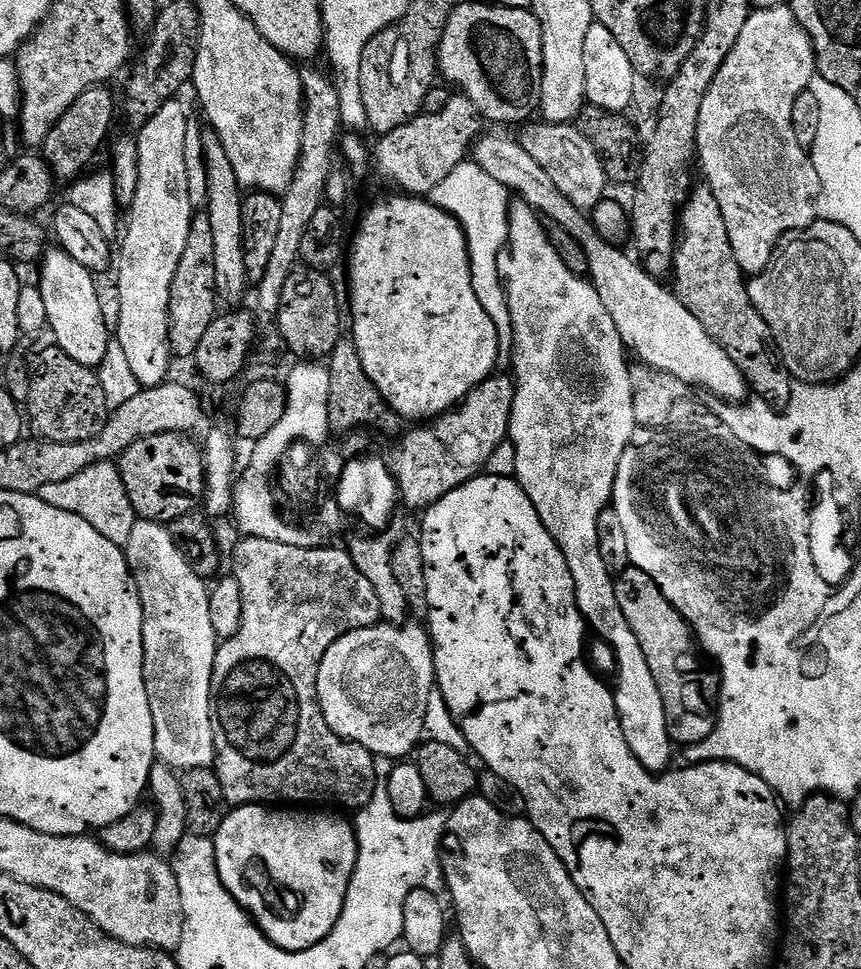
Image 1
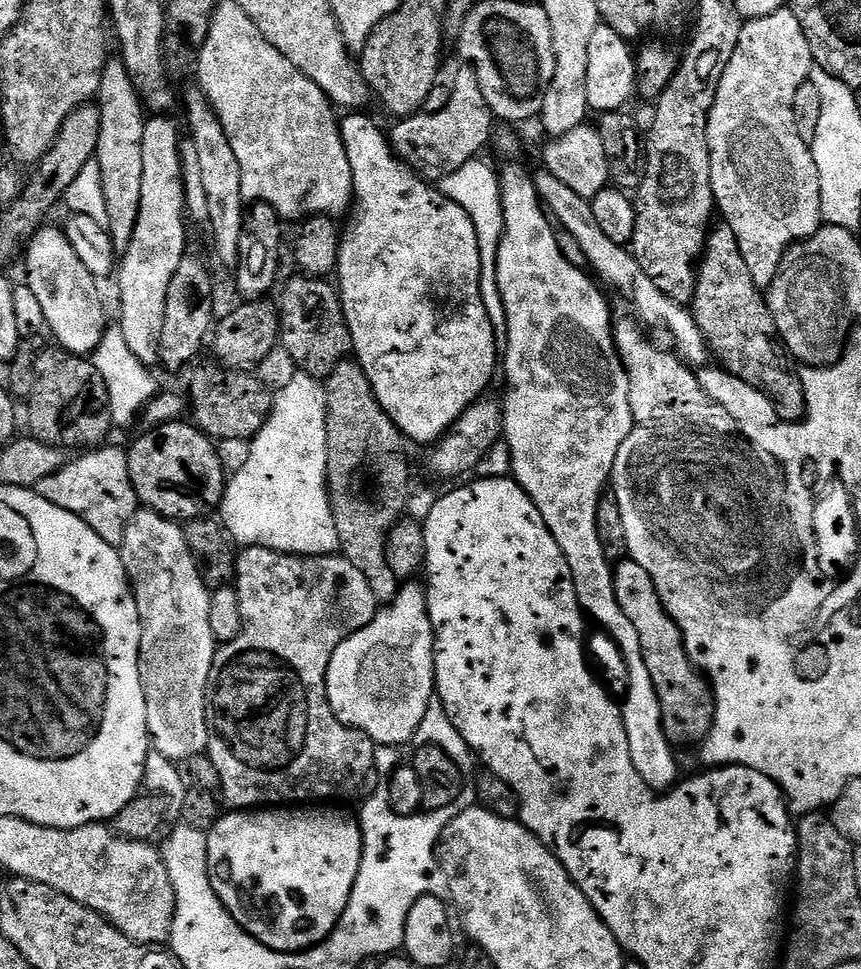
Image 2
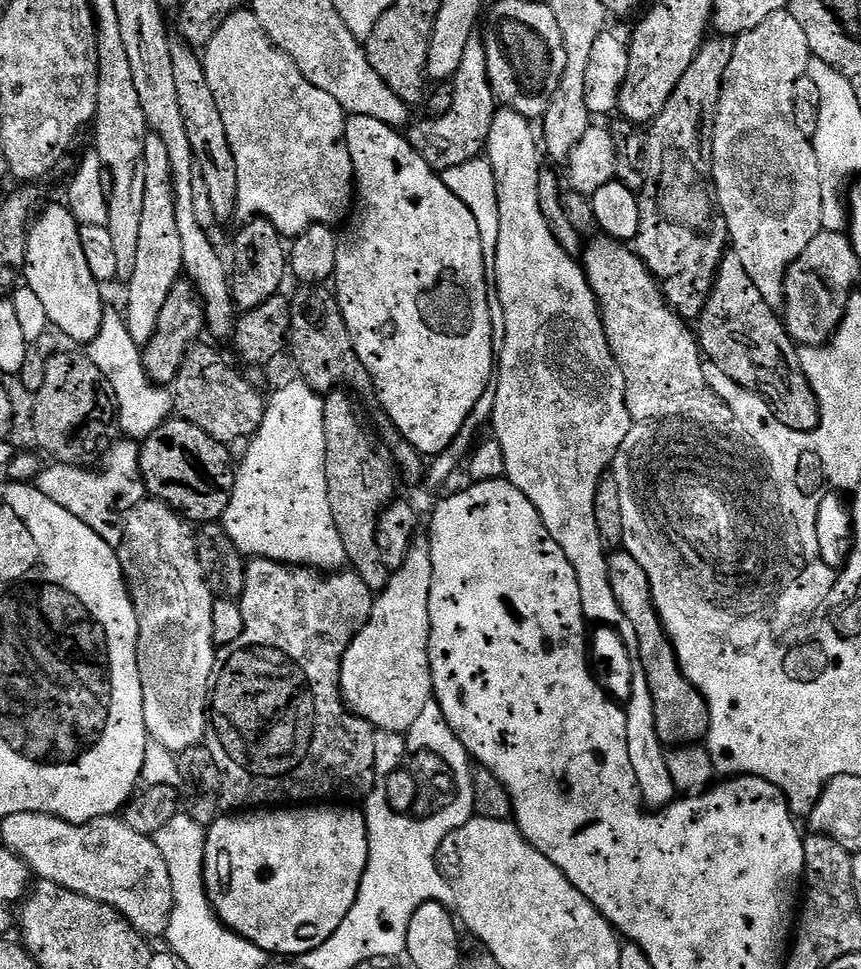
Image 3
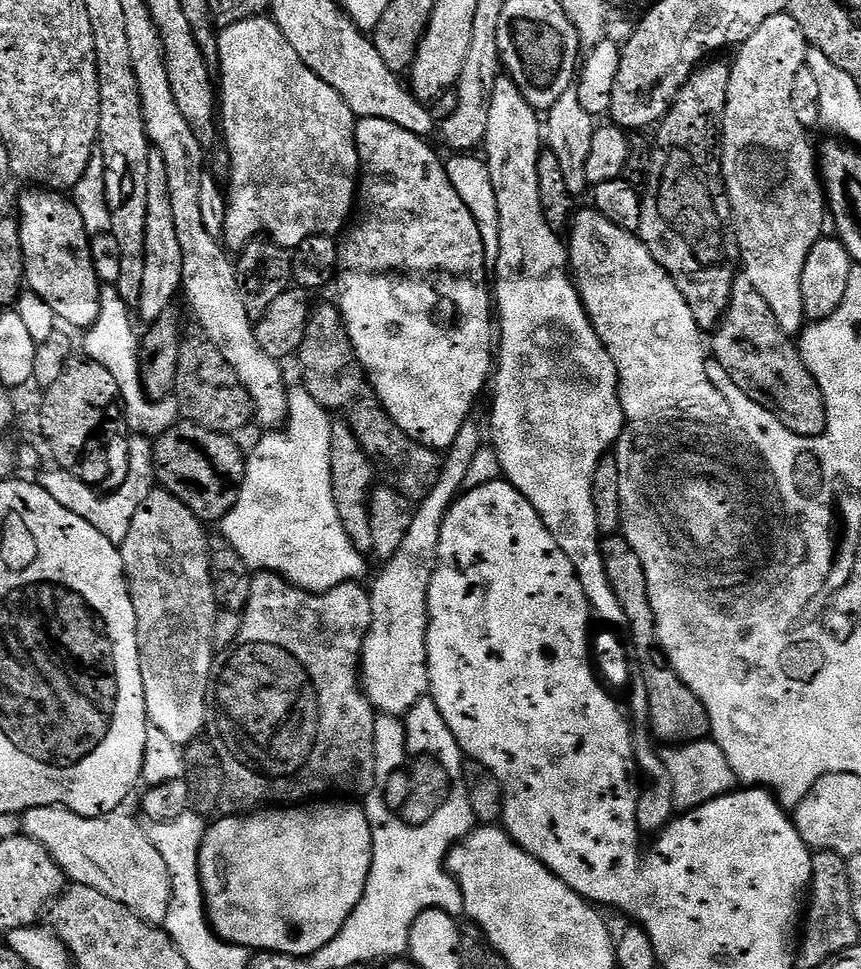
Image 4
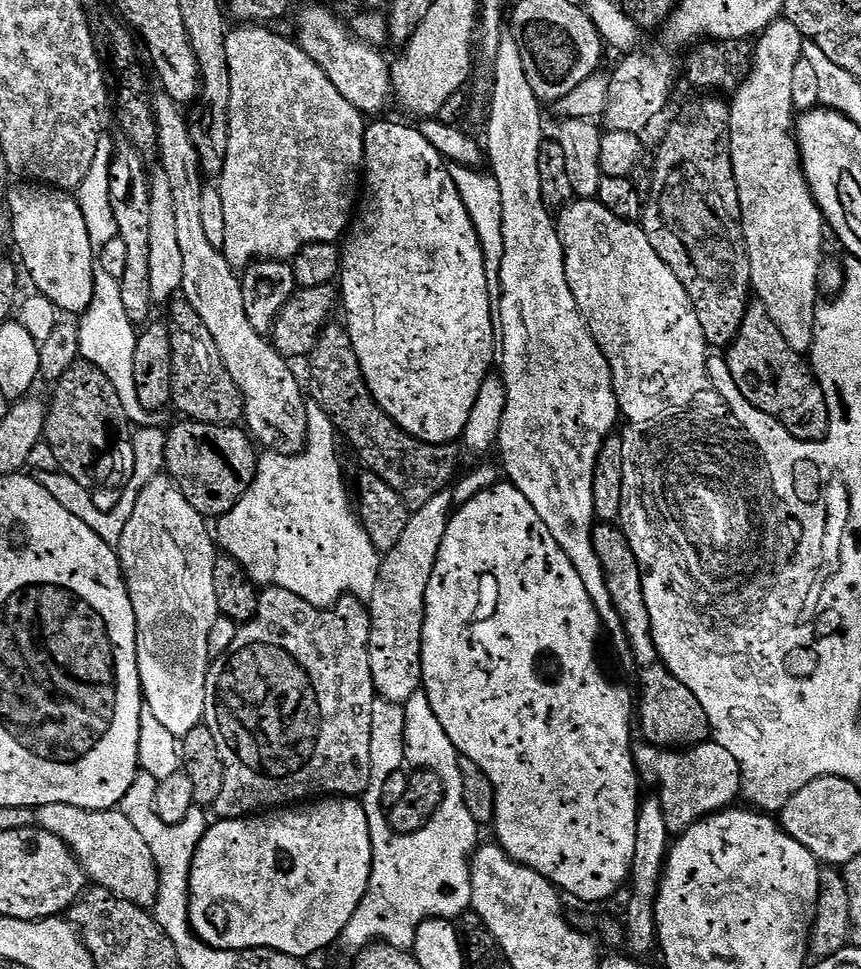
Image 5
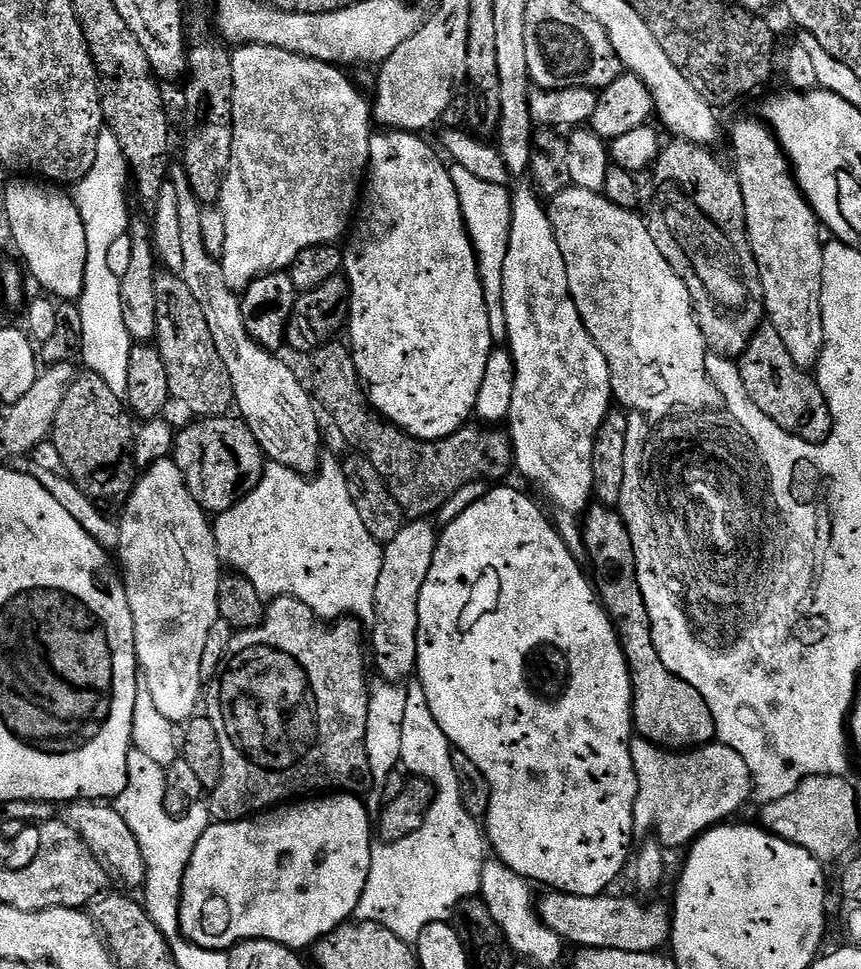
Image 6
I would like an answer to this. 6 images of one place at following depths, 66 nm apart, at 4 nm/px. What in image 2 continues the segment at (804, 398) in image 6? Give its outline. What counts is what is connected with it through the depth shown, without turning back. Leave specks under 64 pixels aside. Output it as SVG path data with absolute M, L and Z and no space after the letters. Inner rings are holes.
M723 222L717 223L709 231L708 243L704 245L704 254L698 261L696 273L696 292L690 305L692 317L696 319L698 330L707 344L709 353L718 359L719 367L736 376L741 384L754 386L775 406L780 419L796 422L805 415L804 387L800 381L797 365L788 354L788 347L780 341L778 326L774 326L774 318L768 309L765 293L750 278L750 266L746 266L746 258L742 258L742 250L738 250L738 238L734 230Z

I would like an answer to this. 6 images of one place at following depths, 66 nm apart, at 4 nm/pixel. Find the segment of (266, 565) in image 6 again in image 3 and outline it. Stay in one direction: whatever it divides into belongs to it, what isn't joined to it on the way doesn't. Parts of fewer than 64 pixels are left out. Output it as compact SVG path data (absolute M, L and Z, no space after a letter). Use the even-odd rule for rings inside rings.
M293 378L289 384L284 384L273 396L266 400L262 426L256 435L247 441L248 449L244 452L244 461L239 461L236 470L236 481L230 498L230 506L226 506L222 523L226 534L234 542L234 546L245 558L259 558L261 560L277 560L279 564L295 564L301 568L315 568L325 573L343 569L348 564L346 558L346 546L342 546L342 537L334 526L334 518L330 514L330 498L326 490L326 430L324 429L324 402L321 393L315 392L305 380Z

